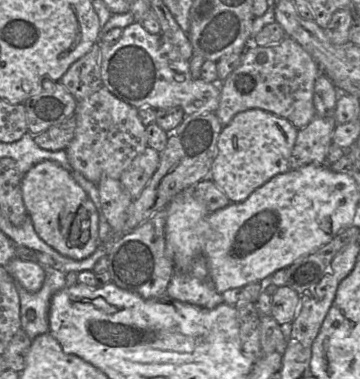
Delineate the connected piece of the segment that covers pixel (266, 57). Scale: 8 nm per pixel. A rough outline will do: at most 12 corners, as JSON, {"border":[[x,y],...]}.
{"border":[[290,37],[250,44],[220,85],[224,127],[263,109],[302,129],[320,72]]}

